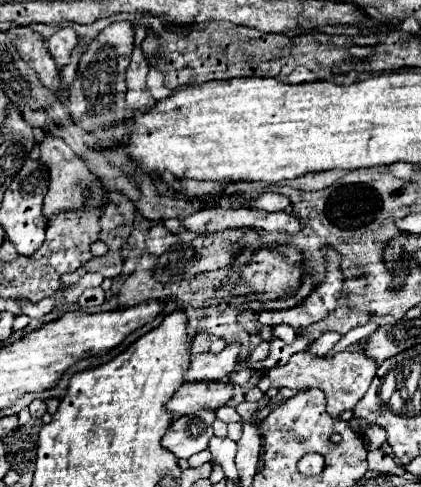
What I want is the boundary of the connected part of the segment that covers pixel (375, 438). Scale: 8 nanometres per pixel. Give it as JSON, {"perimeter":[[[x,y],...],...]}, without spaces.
{"perimeter":[[[370,425],[370,429],[366,431],[366,441],[364,441],[364,443],[366,443],[366,449],[368,449],[368,451],[380,449],[384,441],[386,441],[384,431],[382,431],[380,427],[376,427],[376,425]]]}

